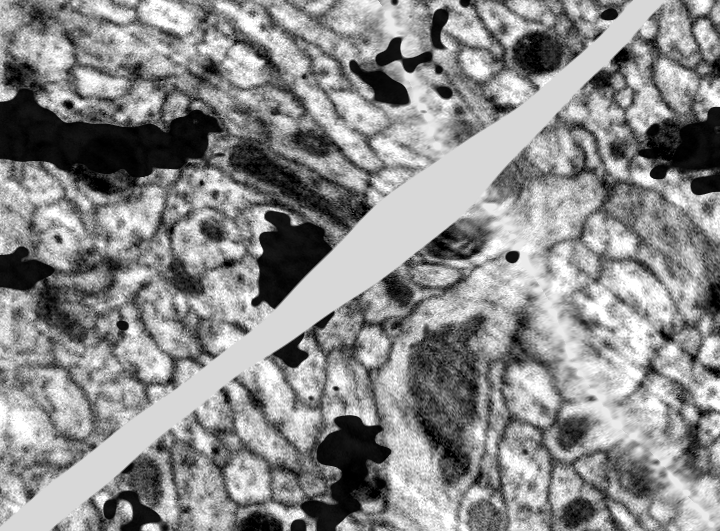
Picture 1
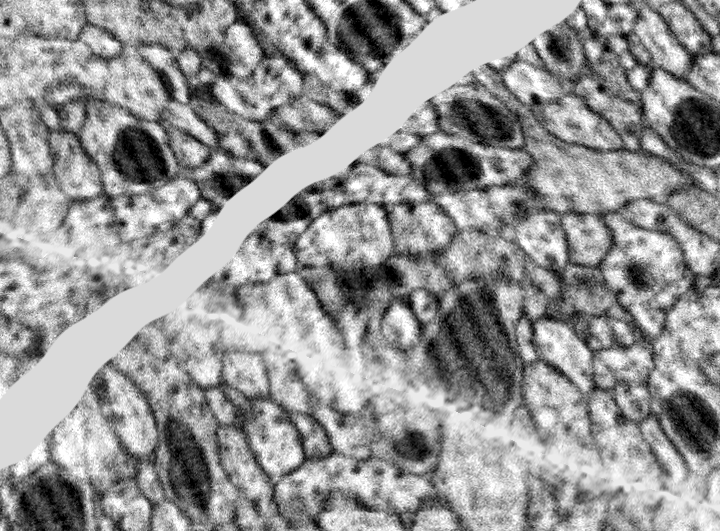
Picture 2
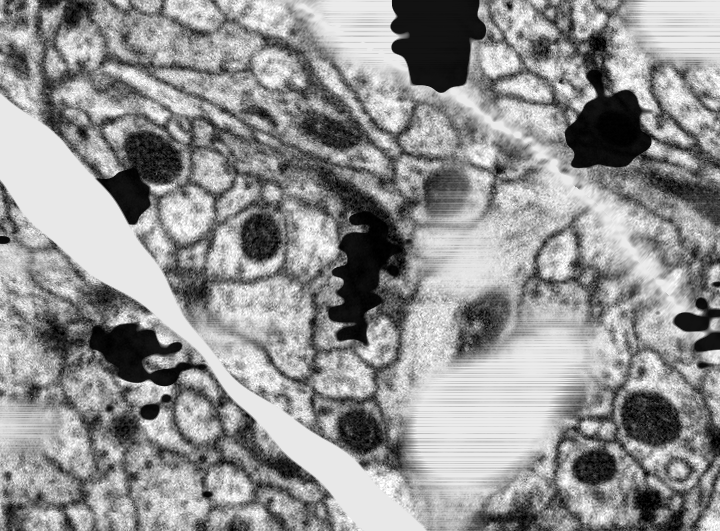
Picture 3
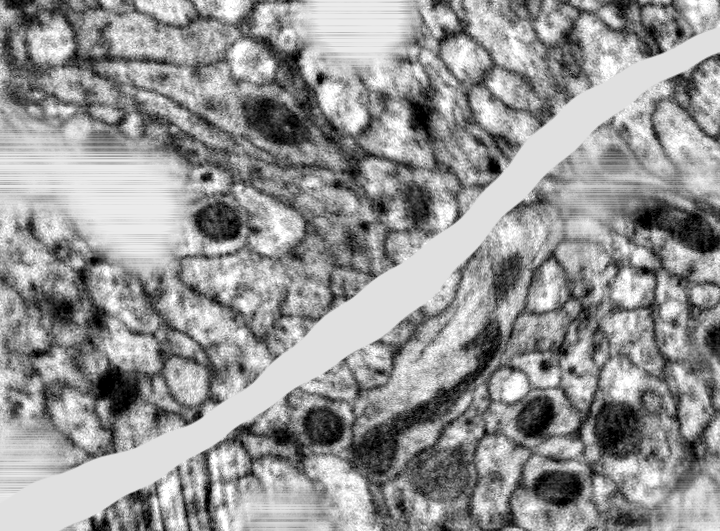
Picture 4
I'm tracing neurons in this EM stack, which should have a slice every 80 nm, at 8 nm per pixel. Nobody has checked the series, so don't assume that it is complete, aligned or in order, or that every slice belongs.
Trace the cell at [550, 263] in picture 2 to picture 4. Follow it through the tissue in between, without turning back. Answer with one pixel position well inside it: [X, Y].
[548, 289]

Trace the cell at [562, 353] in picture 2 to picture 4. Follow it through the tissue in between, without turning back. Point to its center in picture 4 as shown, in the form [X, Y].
[509, 387]

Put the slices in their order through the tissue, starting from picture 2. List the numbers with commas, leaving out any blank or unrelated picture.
2, 1, 3, 4

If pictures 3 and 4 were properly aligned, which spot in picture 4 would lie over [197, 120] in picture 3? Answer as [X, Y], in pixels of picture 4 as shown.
[160, 116]

